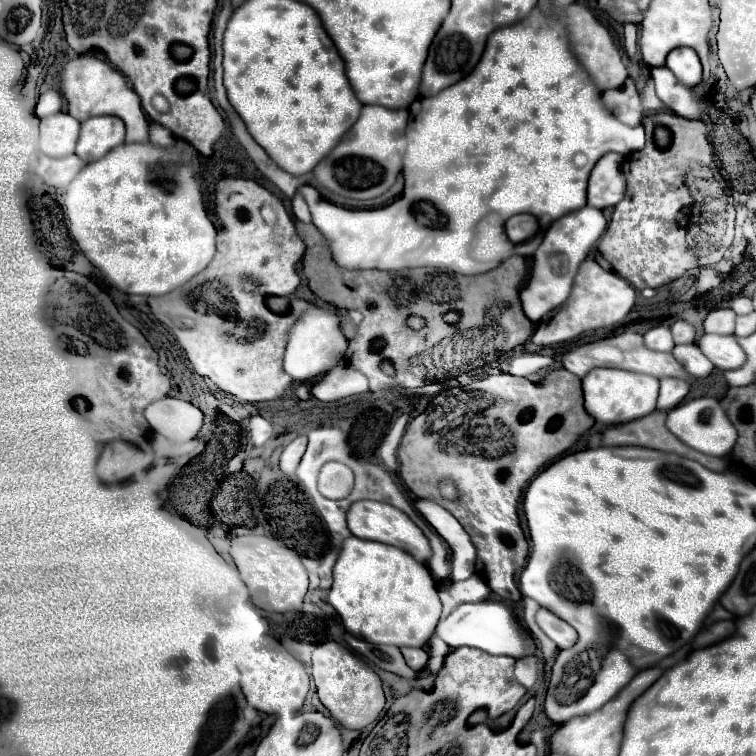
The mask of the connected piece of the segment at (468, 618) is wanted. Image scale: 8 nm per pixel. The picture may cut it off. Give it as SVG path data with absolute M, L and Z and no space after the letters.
M484 600L476 604L458 604L446 618L438 622L436 632L450 648L472 646L472 648L486 650L490 654L502 654L502 656L512 656L512 658L532 656L536 652L532 636L520 626L512 610L508 610L500 602Z

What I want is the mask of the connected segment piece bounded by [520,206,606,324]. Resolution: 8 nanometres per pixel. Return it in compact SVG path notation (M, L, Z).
M584 206L576 212L568 212L562 218L552 222L552 226L544 234L542 244L538 246L538 250L534 254L532 278L528 280L528 286L520 292L522 308L524 308L524 314L528 320L532 320L534 324L540 322L542 316L546 316L550 310L558 308L570 296L574 276L576 276L580 264L584 262L590 248L602 236L604 230L606 230L606 218L602 216L602 212L598 208L592 208L592 206Z

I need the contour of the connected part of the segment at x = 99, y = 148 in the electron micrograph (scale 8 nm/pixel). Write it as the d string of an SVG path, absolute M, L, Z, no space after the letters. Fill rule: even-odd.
M96 116L92 120L82 122L76 154L86 162L94 162L112 148L120 146L122 142L124 142L124 122L116 116Z

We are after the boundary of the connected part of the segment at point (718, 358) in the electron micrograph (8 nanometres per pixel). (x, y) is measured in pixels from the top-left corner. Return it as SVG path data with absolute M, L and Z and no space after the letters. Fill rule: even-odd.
M704 334L698 340L700 350L714 366L740 366L744 364L744 350L736 342L734 336L720 334Z

